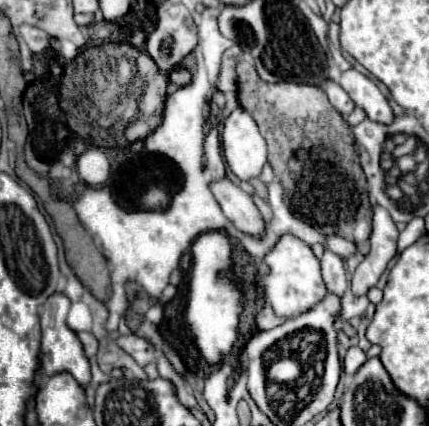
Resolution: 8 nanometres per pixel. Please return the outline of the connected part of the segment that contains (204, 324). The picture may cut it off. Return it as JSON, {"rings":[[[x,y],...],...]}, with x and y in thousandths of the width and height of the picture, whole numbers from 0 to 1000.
{"rings":[[[480,545],[466,549],[448,573],[448,638],[443,638],[443,690],[438,690],[438,718],[434,718],[434,756],[443,765],[443,779],[457,798],[462,822],[471,836],[503,854],[517,836],[536,831],[541,808],[555,789],[555,742],[564,732],[559,714],[559,676],[541,653],[513,648],[517,634],[536,624],[536,587],[541,573],[522,545]]]}

